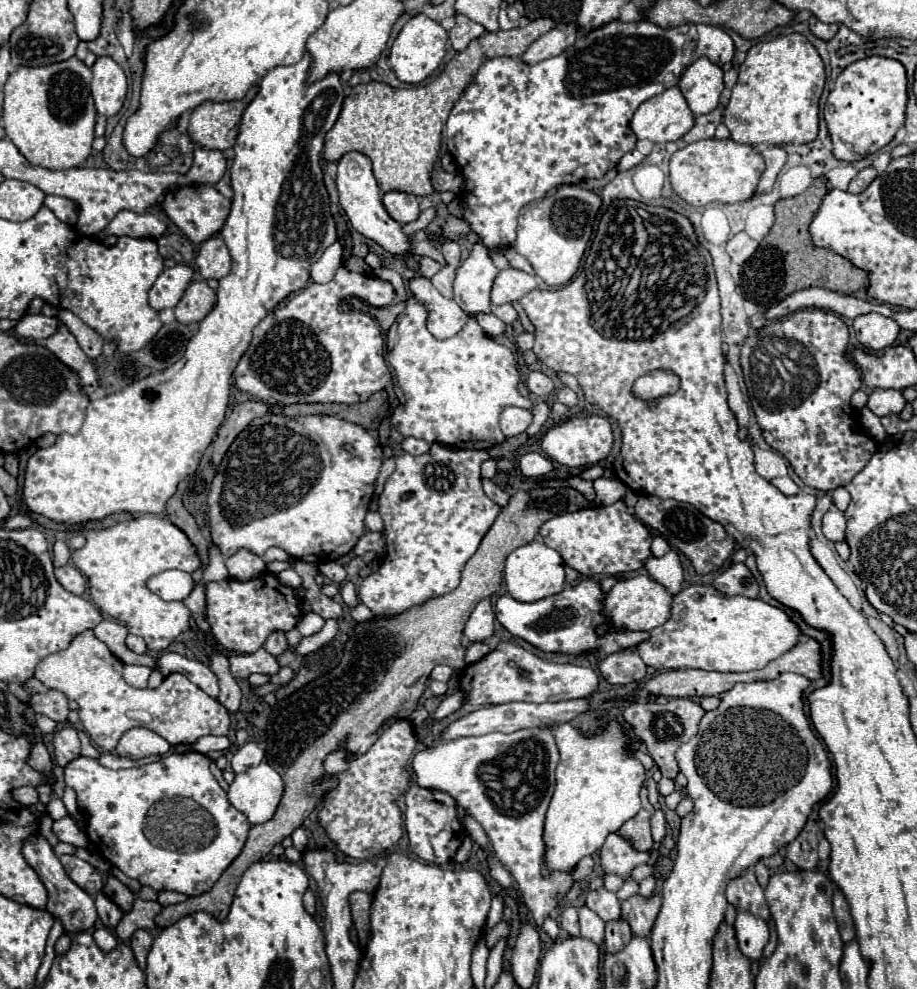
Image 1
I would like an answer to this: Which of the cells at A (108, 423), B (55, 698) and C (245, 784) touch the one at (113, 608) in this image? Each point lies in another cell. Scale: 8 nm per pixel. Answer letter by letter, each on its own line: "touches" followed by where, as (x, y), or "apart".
A: touches (148, 514)
B: apart
C: apart

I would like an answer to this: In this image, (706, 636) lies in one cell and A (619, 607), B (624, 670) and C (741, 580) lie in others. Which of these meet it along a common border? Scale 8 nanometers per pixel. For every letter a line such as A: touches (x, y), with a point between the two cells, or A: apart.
A: touches (669, 616)
B: touches (641, 657)
C: touches (731, 595)

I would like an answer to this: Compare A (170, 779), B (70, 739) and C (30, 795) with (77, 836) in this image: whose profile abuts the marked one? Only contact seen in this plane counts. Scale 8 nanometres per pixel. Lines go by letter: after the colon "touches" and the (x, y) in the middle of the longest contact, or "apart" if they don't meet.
A: touches (87, 837)
B: apart
C: apart

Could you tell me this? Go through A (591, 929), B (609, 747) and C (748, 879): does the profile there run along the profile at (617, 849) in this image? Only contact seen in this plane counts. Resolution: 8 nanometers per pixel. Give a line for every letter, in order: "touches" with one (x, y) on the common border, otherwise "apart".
A: apart
B: touches (605, 840)
C: apart

